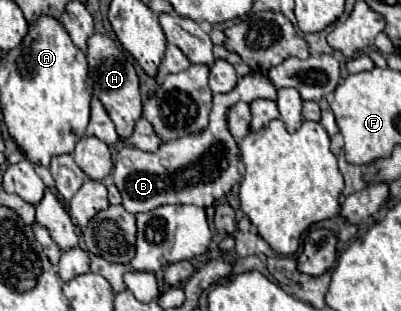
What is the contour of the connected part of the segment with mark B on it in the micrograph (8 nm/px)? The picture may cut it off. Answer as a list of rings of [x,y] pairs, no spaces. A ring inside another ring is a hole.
[[[245,75],[239,79],[233,91],[223,95],[213,95],[213,107],[209,115],[209,125],[201,135],[185,135],[173,143],[161,145],[155,153],[141,151],[137,147],[123,147],[117,153],[113,167],[113,181],[123,197],[123,207],[137,215],[151,211],[167,203],[191,203],[197,207],[209,207],[217,199],[225,197],[235,183],[239,183],[239,147],[233,141],[227,123],[225,111],[237,103],[251,103],[255,99],[277,99],[277,89],[263,75]]]

